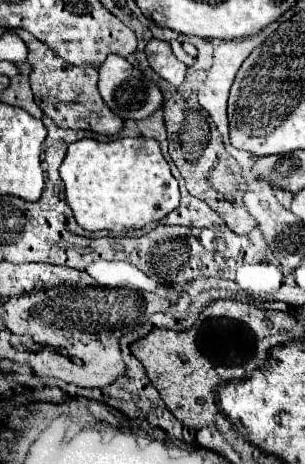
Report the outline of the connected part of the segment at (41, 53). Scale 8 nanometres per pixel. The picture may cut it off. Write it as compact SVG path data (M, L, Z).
M16 29L22 41L28 47L28 63L32 65L30 85L38 107L64 129L88 129L100 135L118 135L122 129L122 119L114 115L98 93L98 65L70 65L68 61L54 55L50 47L44 47L36 37L28 31Z

